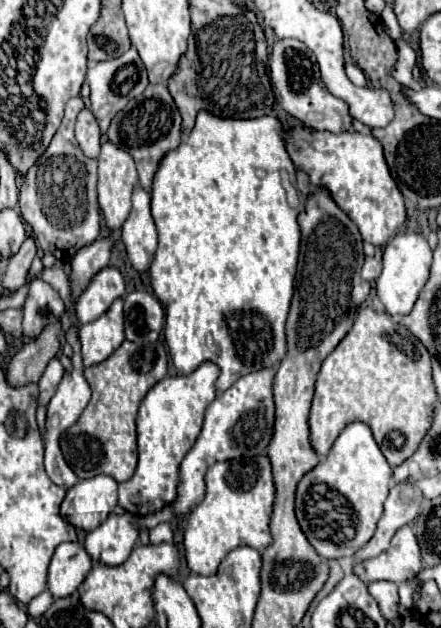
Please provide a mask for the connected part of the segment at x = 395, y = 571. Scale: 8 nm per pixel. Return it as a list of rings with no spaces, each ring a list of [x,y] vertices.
[[[403,526],[395,532],[391,546],[385,552],[381,552],[375,558],[353,564],[353,574],[365,584],[379,580],[399,584],[413,578],[419,570],[421,570],[419,546],[409,526]]]

